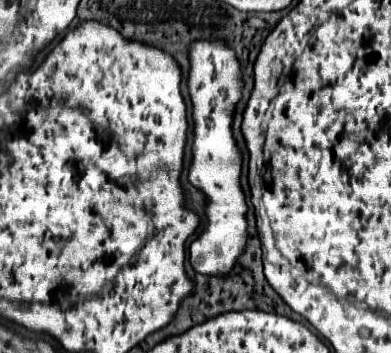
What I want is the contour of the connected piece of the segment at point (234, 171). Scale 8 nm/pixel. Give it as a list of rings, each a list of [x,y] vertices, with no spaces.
[[[196,41],[196,45],[190,47],[190,77],[188,77],[188,87],[190,87],[190,95],[192,95],[192,103],[194,103],[194,143],[192,143],[192,165],[190,165],[190,173],[188,179],[192,185],[196,185],[198,189],[202,189],[208,197],[208,207],[206,207],[206,215],[208,215],[208,225],[204,229],[204,233],[192,241],[190,245],[190,263],[198,273],[208,273],[208,275],[224,275],[232,269],[232,265],[236,263],[238,255],[244,251],[246,245],[246,201],[244,201],[244,193],[240,187],[240,169],[242,169],[242,159],[240,159],[240,151],[236,147],[236,141],[232,137],[232,113],[234,107],[240,99],[240,89],[242,89],[242,79],[240,79],[240,65],[236,59],[236,53],[222,45],[220,41]]]

